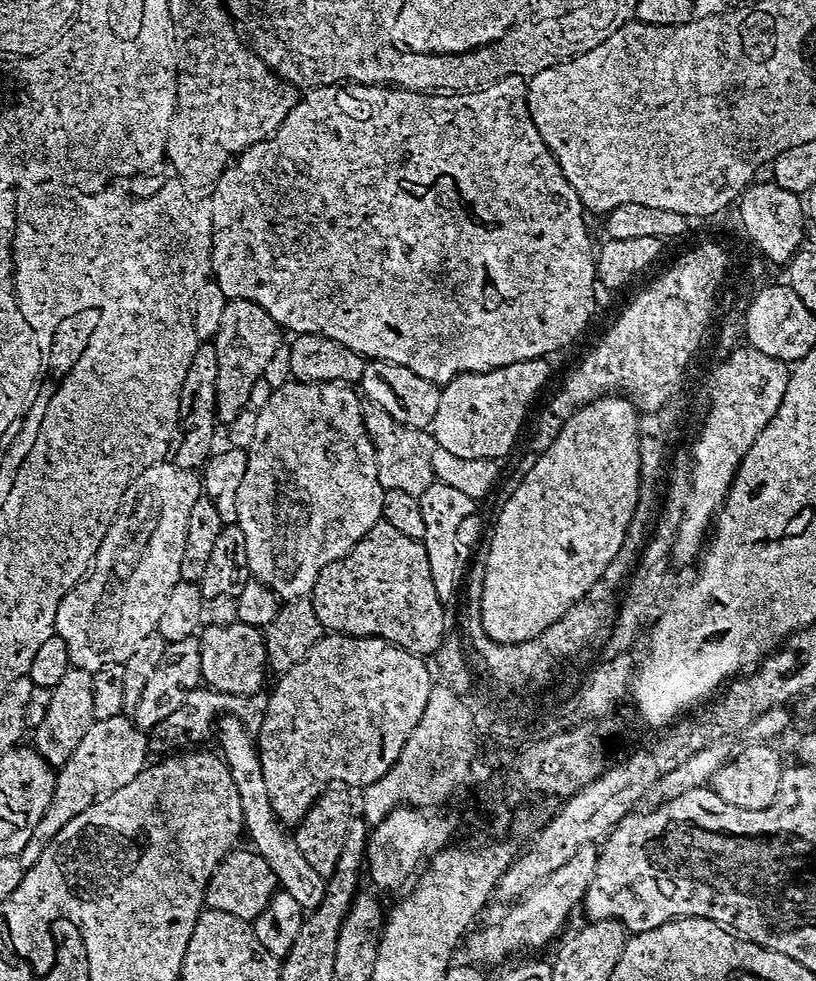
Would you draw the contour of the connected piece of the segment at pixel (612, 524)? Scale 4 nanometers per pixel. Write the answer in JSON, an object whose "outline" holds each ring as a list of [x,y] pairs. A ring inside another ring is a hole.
{"outline":[[[621,395],[606,396],[563,421],[554,444],[531,461],[532,469],[501,506],[488,556],[483,557],[482,630],[493,643],[524,643],[543,634],[592,592],[594,582],[614,562],[638,506],[641,427],[641,413],[631,401]]]}

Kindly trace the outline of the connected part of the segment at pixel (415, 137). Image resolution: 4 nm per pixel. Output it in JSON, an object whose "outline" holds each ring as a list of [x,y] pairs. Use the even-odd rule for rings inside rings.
{"outline":[[[513,78],[511,80],[500,80],[497,84],[492,84],[489,88],[481,88],[479,92],[462,92],[459,96],[431,96],[421,92],[411,92],[405,88],[390,88],[387,86],[350,84],[344,87],[333,86],[312,90],[301,104],[296,104],[288,112],[288,117],[284,121],[279,121],[278,127],[273,131],[272,137],[268,140],[255,144],[242,155],[237,156],[234,164],[227,168],[222,174],[222,178],[216,183],[211,193],[216,201],[213,222],[216,226],[222,224],[244,224],[240,232],[248,236],[240,244],[240,296],[239,299],[245,304],[257,304],[278,322],[278,326],[283,328],[285,333],[296,336],[321,336],[323,339],[330,339],[340,343],[344,347],[363,356],[368,362],[373,360],[384,360],[387,364],[397,364],[406,366],[406,370],[414,370],[418,378],[426,378],[430,382],[438,385],[449,384],[452,380],[457,380],[460,376],[471,376],[476,372],[494,372],[498,368],[506,368],[511,364],[521,364],[527,360],[538,360],[551,357],[551,352],[556,352],[559,348],[564,348],[567,344],[572,344],[588,328],[588,323],[592,320],[592,315],[596,312],[596,288],[598,281],[596,278],[596,261],[598,252],[592,249],[592,236],[588,233],[588,220],[586,209],[574,186],[566,182],[566,174],[558,166],[554,154],[542,142],[542,134],[538,134],[538,126],[534,126],[534,118],[528,109],[528,86],[523,79]],[[336,100],[340,100],[340,192],[336,192]],[[348,200],[364,200],[364,208],[348,208]]]}

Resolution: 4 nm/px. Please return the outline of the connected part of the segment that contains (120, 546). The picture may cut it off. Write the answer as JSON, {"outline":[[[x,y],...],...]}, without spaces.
{"outline":[[[171,462],[156,463],[126,490],[114,522],[110,530],[106,530],[102,546],[98,546],[98,554],[88,575],[73,586],[58,606],[55,635],[66,642],[71,667],[96,673],[100,668],[123,665],[124,660],[130,658],[130,653],[141,644],[142,638],[156,631],[158,618],[162,618],[162,609],[166,607],[166,598],[181,581],[179,566],[186,546],[190,510],[202,497],[200,482],[201,477],[195,471],[179,469]]]}

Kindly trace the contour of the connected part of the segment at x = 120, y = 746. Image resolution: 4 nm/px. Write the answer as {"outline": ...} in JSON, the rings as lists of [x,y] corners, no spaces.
{"outline":[[[121,714],[112,718],[93,720],[90,730],[78,742],[78,750],[70,754],[68,761],[56,772],[56,785],[54,794],[50,798],[50,806],[46,806],[44,816],[38,818],[38,826],[30,834],[30,842],[22,846],[19,854],[21,866],[27,870],[38,862],[42,850],[48,845],[48,841],[70,822],[82,810],[96,803],[102,796],[114,794],[114,790],[122,790],[126,782],[134,782],[138,774],[146,766],[149,759],[148,736],[145,729],[140,728],[127,715]]]}

